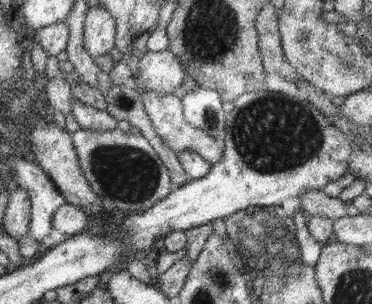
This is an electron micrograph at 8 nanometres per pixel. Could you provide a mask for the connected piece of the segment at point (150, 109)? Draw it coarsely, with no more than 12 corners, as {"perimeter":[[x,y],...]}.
{"perimeter":[[142,87],[155,132],[176,154],[222,160],[223,141],[184,117],[180,94]]}

